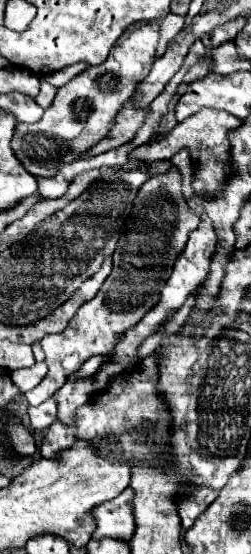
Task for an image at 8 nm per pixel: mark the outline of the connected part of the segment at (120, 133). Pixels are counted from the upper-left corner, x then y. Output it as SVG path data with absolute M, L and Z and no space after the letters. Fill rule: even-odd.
M125 104L125 108L121 108L121 114L117 116L117 120L113 120L113 130L109 130L109 136L105 140L101 140L97 146L93 146L83 158L91 158L103 152L109 152L113 148L119 148L127 142L133 140L135 132L141 128L143 120L145 120L147 112L141 110L133 110L131 104Z

